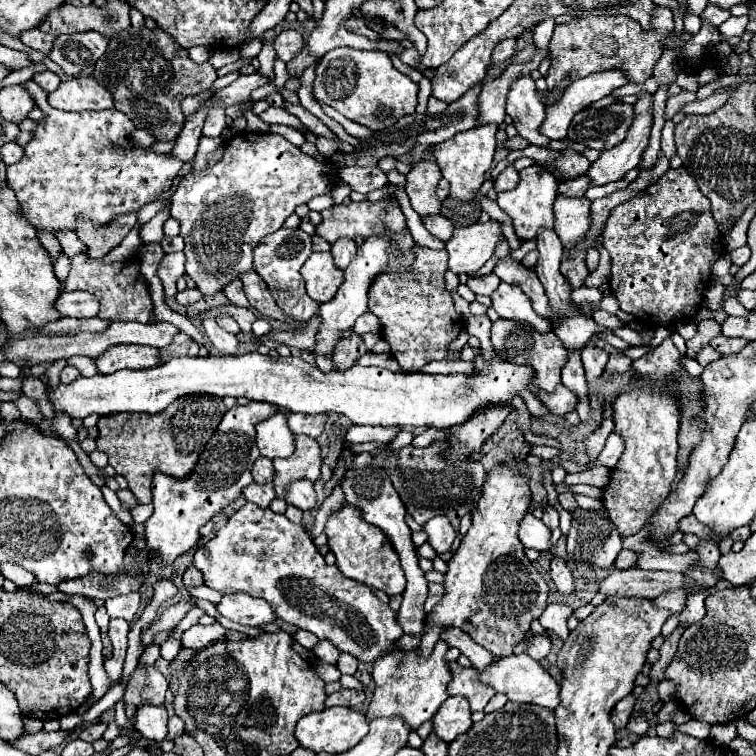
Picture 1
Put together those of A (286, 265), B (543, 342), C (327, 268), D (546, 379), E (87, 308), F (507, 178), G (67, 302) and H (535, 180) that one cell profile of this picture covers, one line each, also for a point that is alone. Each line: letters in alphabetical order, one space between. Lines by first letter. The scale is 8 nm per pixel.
A
B D
C
E G
F
H

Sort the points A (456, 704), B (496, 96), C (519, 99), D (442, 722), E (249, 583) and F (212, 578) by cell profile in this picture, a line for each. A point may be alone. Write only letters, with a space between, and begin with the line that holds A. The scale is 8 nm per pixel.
A D
B
C
E F

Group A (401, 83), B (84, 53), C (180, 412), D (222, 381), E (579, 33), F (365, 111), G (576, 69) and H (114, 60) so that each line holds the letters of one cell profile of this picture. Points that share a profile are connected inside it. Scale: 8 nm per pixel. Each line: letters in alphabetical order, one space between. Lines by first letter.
A F
B
C
D
E G
H

